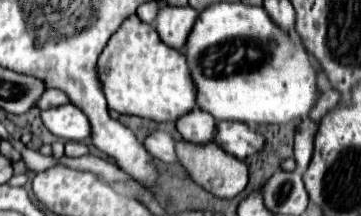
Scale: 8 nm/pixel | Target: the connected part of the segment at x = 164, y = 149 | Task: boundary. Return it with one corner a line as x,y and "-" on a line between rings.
152,131
144,139
146,151
154,155
154,159
160,159
164,163
176,163
176,151
174,151
174,139
166,131

